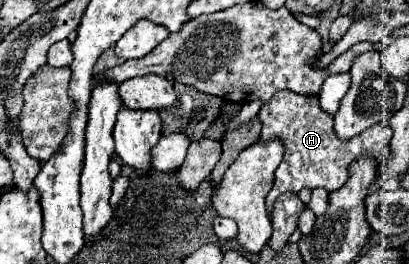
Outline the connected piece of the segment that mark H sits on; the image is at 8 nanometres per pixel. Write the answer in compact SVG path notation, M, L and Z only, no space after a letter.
M280 90L270 102L264 102L258 118L262 122L260 140L282 140L284 144L284 160L276 168L276 178L270 194L266 196L266 210L272 212L272 204L284 192L300 192L302 188L326 188L328 192L340 190L350 174L350 164L356 158L376 158L376 162L384 162L388 156L388 146L392 138L392 130L388 122L378 122L370 126L356 138L348 142L340 140L334 134L334 118L326 110L320 108L318 96L302 96L296 92Z

